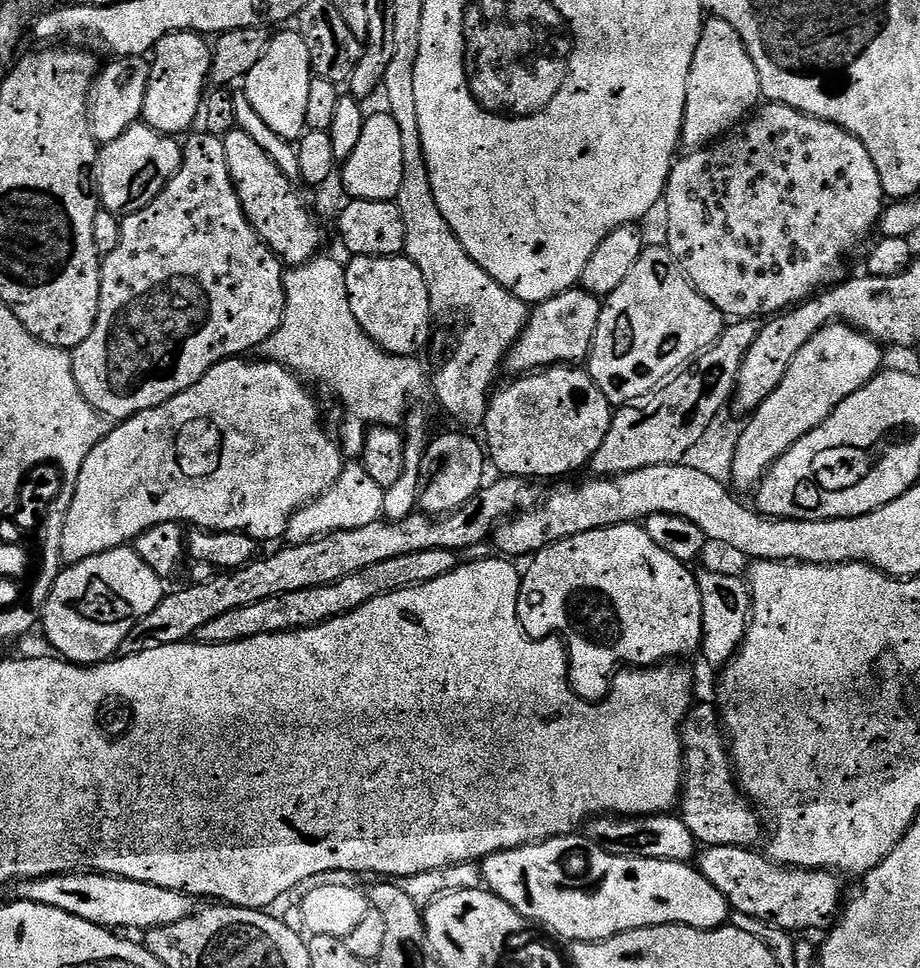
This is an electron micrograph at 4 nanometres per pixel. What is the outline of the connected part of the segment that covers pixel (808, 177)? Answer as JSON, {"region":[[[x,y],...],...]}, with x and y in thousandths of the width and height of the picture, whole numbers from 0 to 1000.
{"region":[[[830,105],[825,108],[801,131],[786,143],[740,160],[730,171],[726,192],[722,196],[721,214],[726,214],[726,249],[724,255],[735,268],[748,289],[768,310],[791,329],[838,329],[855,322],[875,310],[888,305],[892,300],[918,288],[917,268],[942,246],[957,230],[957,220],[963,214],[963,204],[954,176],[946,167],[946,159],[933,143],[928,143],[917,132],[878,120],[853,107]]]}

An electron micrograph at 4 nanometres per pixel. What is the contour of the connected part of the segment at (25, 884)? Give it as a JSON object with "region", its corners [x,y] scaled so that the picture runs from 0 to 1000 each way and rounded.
{"region":[[[99,899],[67,901],[64,905],[47,905],[43,909],[23,909],[16,914],[15,920],[17,920],[16,929],[59,936],[72,944],[80,944],[93,952],[105,955],[108,959],[118,961],[135,961],[130,959],[160,961],[172,957],[185,957],[189,952],[198,952],[198,948],[208,946],[215,937],[214,927],[198,924],[196,919],[180,919],[176,915],[167,915],[163,911],[138,909],[132,905],[118,905],[115,901]]]}

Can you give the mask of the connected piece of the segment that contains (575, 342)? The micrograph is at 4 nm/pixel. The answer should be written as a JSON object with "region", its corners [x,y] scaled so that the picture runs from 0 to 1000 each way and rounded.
{"region":[[[629,296],[582,315],[564,351],[552,364],[550,380],[561,384],[557,386],[577,386],[601,378],[626,378],[638,373],[643,363],[643,350],[653,317],[653,307],[642,306]]]}

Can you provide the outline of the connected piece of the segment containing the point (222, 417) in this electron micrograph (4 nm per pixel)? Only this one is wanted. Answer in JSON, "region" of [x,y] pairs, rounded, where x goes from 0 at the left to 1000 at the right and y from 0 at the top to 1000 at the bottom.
{"region":[[[258,370],[243,372],[233,378],[207,403],[185,411],[176,419],[167,419],[163,424],[154,424],[146,428],[140,434],[127,437],[126,442],[116,447],[112,455],[108,455],[98,465],[93,477],[89,477],[89,486],[85,490],[85,502],[80,506],[80,514],[76,519],[76,527],[72,531],[72,539],[67,543],[67,564],[65,576],[71,584],[77,585],[89,581],[93,576],[102,576],[112,570],[125,566],[142,563],[155,550],[163,548],[163,543],[172,543],[172,539],[199,539],[204,543],[212,543],[227,550],[268,550],[272,556],[280,560],[300,558],[310,553],[313,540],[325,525],[338,521],[340,517],[359,507],[365,496],[374,488],[376,472],[366,456],[352,443],[348,435],[348,421],[343,413],[334,405],[332,394],[308,380],[305,376],[297,376],[295,372],[277,370]]]}

